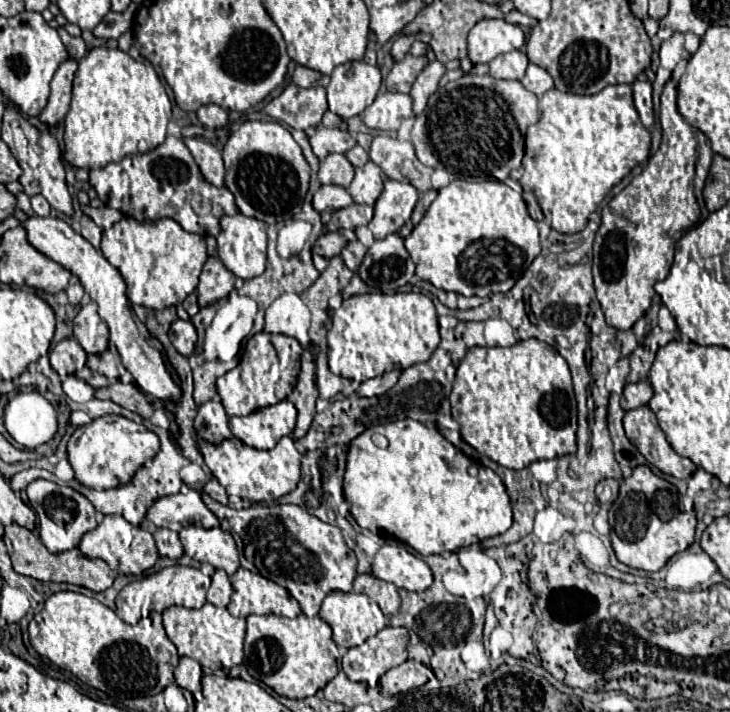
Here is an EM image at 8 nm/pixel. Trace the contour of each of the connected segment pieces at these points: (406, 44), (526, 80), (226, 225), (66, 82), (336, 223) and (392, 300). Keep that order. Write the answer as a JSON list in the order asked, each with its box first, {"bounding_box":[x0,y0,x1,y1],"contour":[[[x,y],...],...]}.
[{"bounding_box":[391,33,429,61],"contour":[[[417,33],[417,35],[399,35],[393,41],[393,45],[391,45],[391,57],[393,57],[393,61],[401,61],[415,39],[421,39],[421,41],[427,43],[429,41],[429,35],[423,35],[423,33]]]},{"bounding_box":[521,63,553,97],"contour":[[[529,63],[527,73],[525,73],[525,77],[521,79],[521,83],[523,83],[525,89],[529,89],[531,93],[535,93],[537,97],[541,97],[545,91],[553,89],[553,79],[551,79],[551,75],[549,75],[543,67],[539,67],[539,65],[535,65],[535,63]]]},{"bounding_box":[217,213,267,279],"contour":[[[241,213],[231,215],[231,217],[223,217],[221,219],[221,233],[217,237],[217,251],[219,251],[219,259],[223,261],[223,265],[235,273],[241,279],[251,279],[257,277],[265,271],[265,261],[267,261],[267,233],[265,233],[265,223],[253,217],[245,217]]]},{"bounding_box":[39,59,77,125],"contour":[[[69,59],[59,65],[53,81],[51,81],[51,97],[43,113],[39,115],[39,121],[45,125],[57,125],[63,121],[65,113],[69,111],[71,103],[71,85],[73,85],[73,73],[77,69],[77,61]]]},{"bounding_box":[326,203,373,231],"contour":[[[353,203],[349,207],[335,211],[326,229],[328,231],[336,231],[340,228],[355,230],[356,227],[367,225],[371,217],[373,217],[373,207]]]},{"bounding_box":[327,293,439,381],"contour":[[[365,293],[365,295],[353,295],[343,301],[339,309],[331,315],[331,327],[327,331],[327,345],[329,345],[329,369],[335,375],[347,377],[351,381],[367,381],[371,377],[383,375],[393,369],[407,369],[415,363],[429,361],[433,351],[439,345],[439,325],[437,325],[437,313],[435,305],[429,297],[421,293]]]}]

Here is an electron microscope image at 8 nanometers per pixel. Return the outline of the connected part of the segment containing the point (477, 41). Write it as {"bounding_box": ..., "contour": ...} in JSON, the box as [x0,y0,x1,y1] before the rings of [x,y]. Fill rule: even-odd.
{"bounding_box":[469,19,525,63],"contour":[[[485,19],[469,31],[469,59],[471,63],[489,63],[501,53],[521,49],[523,43],[525,33],[519,25],[503,19]]]}

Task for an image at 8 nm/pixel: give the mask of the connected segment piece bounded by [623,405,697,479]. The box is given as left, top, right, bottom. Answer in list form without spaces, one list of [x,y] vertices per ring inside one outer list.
[[[647,405],[627,411],[623,427],[629,441],[639,449],[647,463],[657,467],[659,471],[677,479],[687,479],[697,471],[697,467],[689,459],[673,451],[673,447],[665,439],[665,433],[657,425],[653,411]]]

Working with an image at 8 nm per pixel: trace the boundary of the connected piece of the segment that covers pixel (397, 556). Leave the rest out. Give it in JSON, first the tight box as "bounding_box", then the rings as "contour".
{"bounding_box":[373,545,433,591],"contour":[[[383,545],[373,559],[373,575],[407,591],[425,591],[433,583],[429,565],[407,547]]]}

